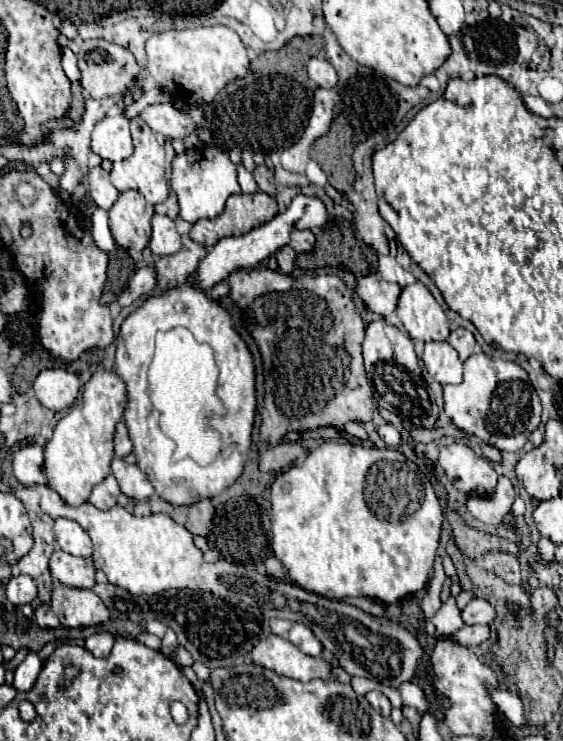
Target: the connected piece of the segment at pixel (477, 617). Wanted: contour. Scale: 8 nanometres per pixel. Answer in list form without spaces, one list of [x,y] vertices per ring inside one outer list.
[[[474,598],[462,610],[462,618],[466,624],[490,624],[496,618],[496,610],[484,598]]]

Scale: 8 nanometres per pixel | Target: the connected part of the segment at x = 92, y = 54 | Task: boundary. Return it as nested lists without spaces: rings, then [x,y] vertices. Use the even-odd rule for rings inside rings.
[[[84,40],[78,52],[78,68],[82,72],[80,84],[86,96],[92,96],[96,100],[104,100],[108,96],[126,92],[134,84],[136,76],[140,74],[140,66],[134,54],[128,48],[122,48],[108,40]]]

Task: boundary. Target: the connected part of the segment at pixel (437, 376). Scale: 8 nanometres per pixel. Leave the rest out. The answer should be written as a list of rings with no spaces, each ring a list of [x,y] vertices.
[[[426,342],[422,362],[426,372],[442,386],[462,382],[462,362],[448,342]]]

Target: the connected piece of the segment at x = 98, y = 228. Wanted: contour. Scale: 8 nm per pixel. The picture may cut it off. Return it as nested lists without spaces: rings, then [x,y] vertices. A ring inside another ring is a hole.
[[[92,206],[92,242],[104,250],[104,252],[110,252],[116,244],[114,244],[114,238],[110,234],[110,228],[108,228],[108,214],[96,206]]]

